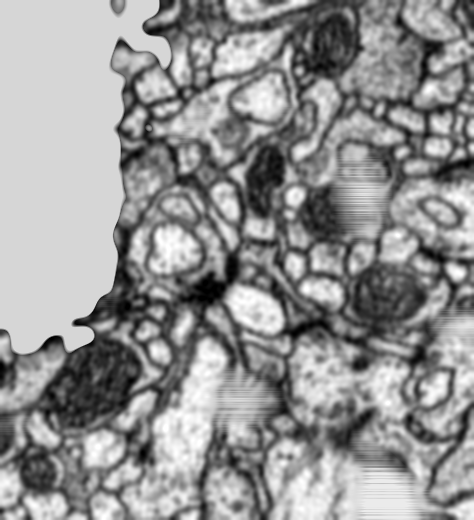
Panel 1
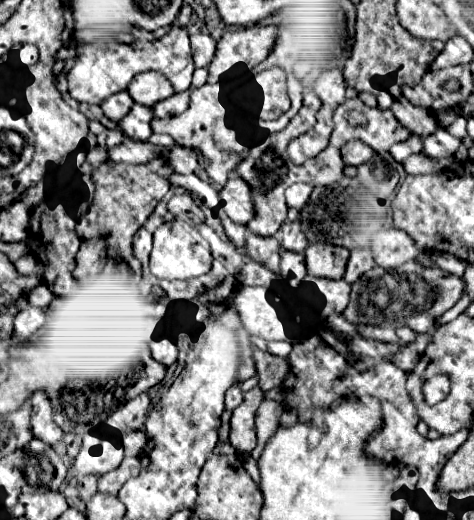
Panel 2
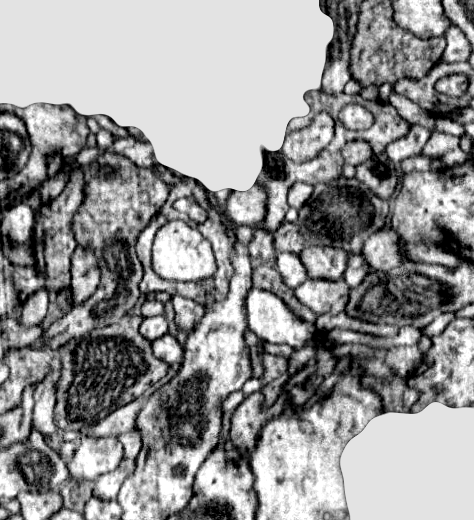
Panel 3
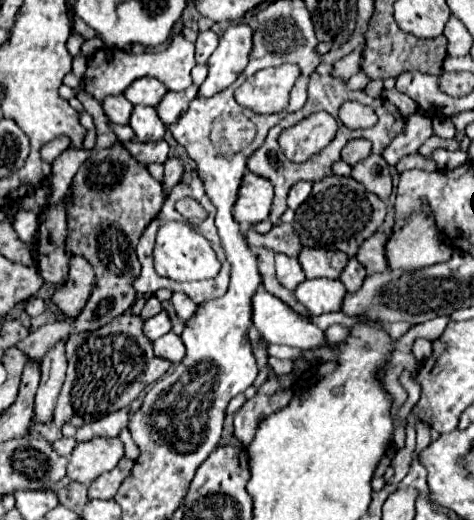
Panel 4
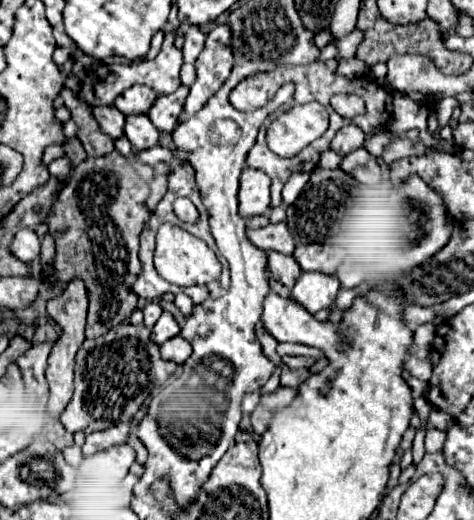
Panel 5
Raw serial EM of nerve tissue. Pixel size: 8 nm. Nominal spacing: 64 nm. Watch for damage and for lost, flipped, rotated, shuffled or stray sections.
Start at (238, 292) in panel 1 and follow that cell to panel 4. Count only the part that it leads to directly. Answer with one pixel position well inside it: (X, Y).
(279, 325)

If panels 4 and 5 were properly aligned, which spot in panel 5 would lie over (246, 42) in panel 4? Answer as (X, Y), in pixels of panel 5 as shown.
(231, 42)

